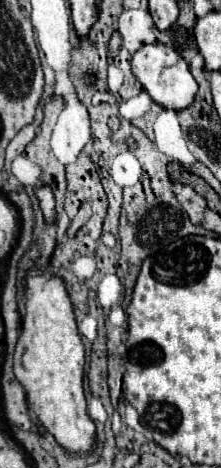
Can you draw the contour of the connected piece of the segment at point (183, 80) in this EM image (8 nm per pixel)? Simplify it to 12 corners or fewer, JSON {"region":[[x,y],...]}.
{"region":[[144,44],[132,72],[162,108],[188,108],[198,84],[170,46]]}

